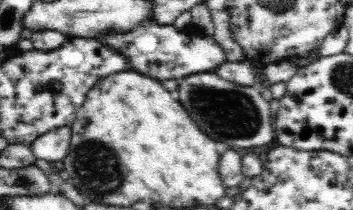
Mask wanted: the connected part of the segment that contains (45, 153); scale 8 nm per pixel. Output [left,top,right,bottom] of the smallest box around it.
[30,126,71,163]

